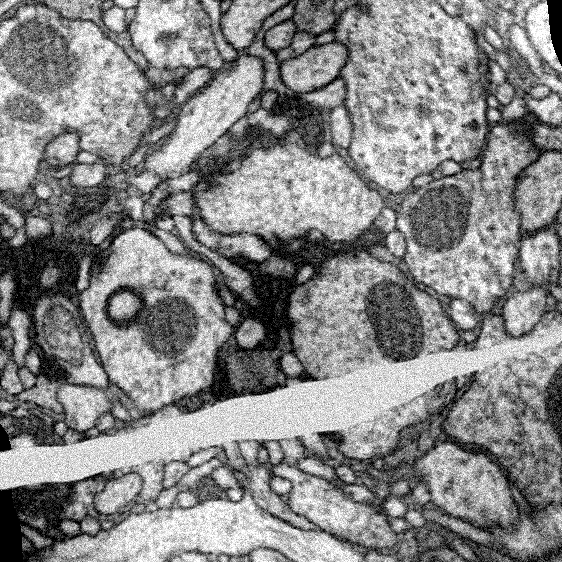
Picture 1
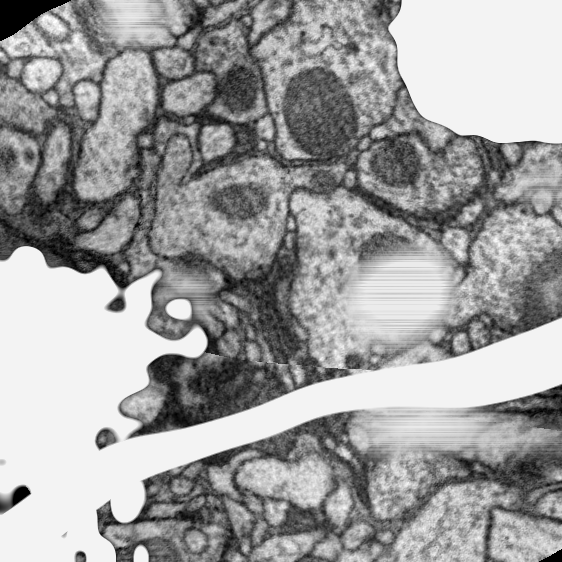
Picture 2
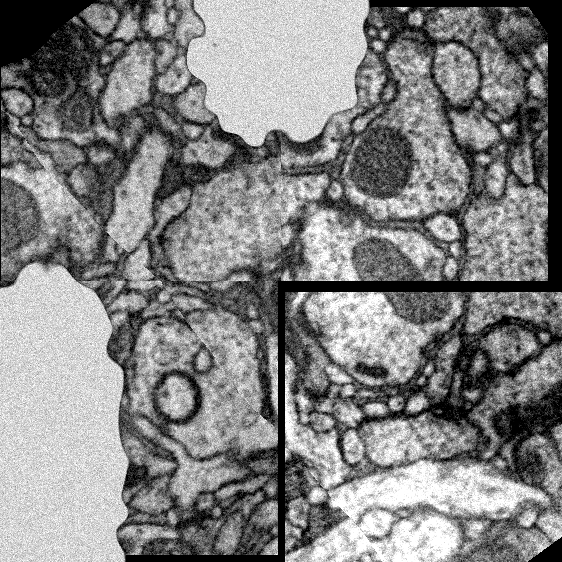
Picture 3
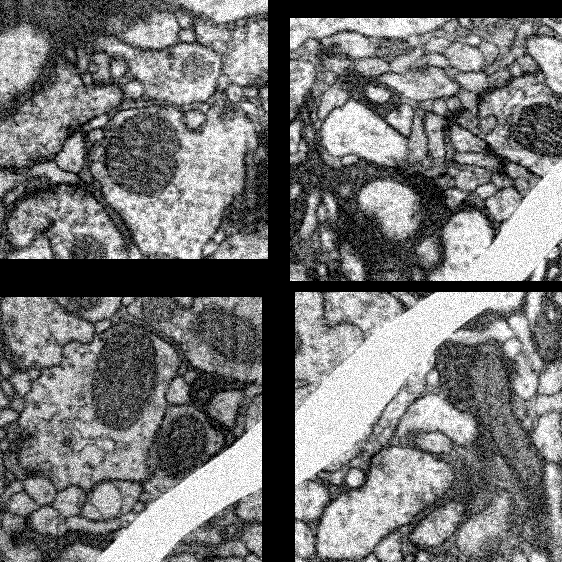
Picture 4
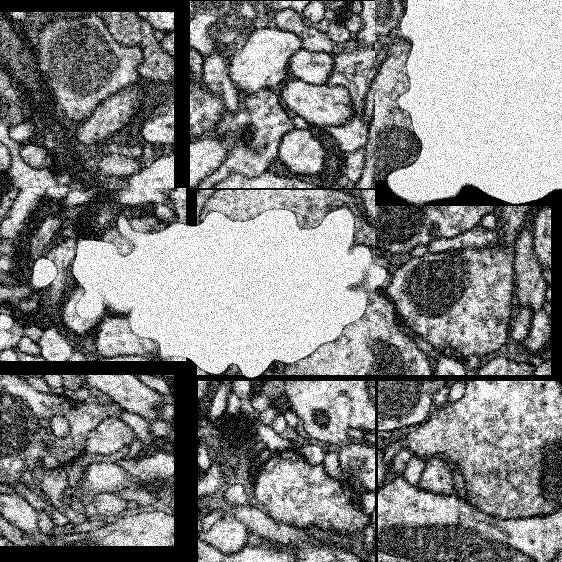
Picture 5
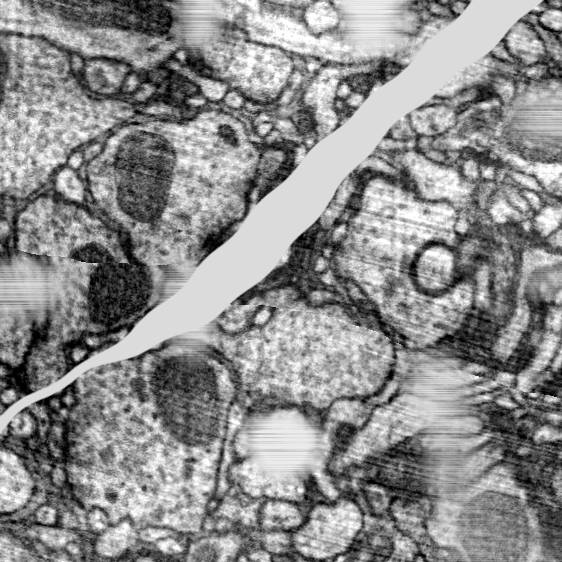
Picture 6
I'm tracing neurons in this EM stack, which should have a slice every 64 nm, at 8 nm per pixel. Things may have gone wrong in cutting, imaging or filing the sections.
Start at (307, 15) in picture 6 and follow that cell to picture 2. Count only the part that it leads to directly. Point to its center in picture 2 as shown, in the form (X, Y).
(361, 558)

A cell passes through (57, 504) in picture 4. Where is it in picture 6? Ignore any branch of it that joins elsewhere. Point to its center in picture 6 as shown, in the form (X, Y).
(120, 540)

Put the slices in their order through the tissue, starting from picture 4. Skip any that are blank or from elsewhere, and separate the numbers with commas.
4, 2, 5, 6, 3, 1

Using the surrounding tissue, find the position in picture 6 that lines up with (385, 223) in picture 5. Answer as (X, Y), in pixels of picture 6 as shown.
(192, 374)

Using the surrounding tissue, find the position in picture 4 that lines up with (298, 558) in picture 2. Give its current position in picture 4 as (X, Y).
(402, 69)

